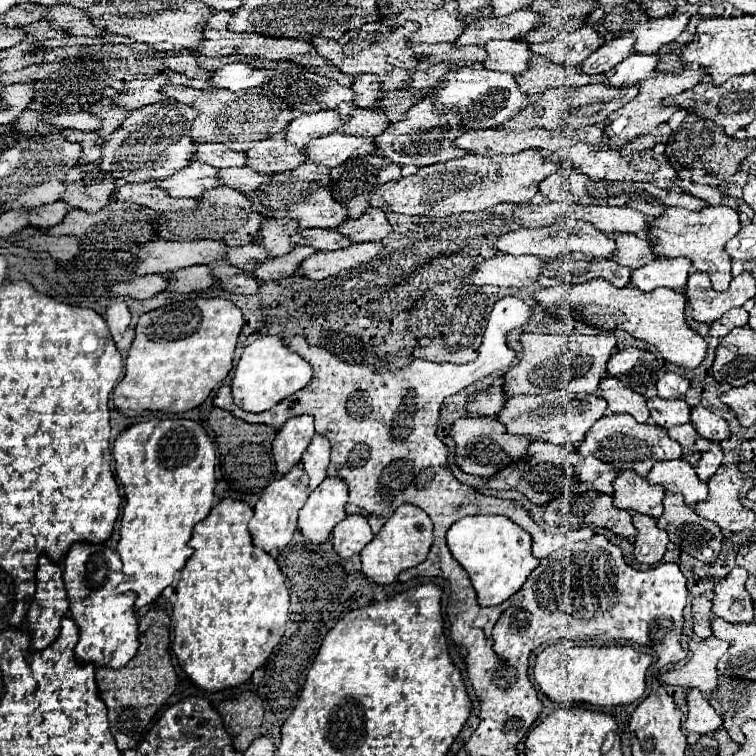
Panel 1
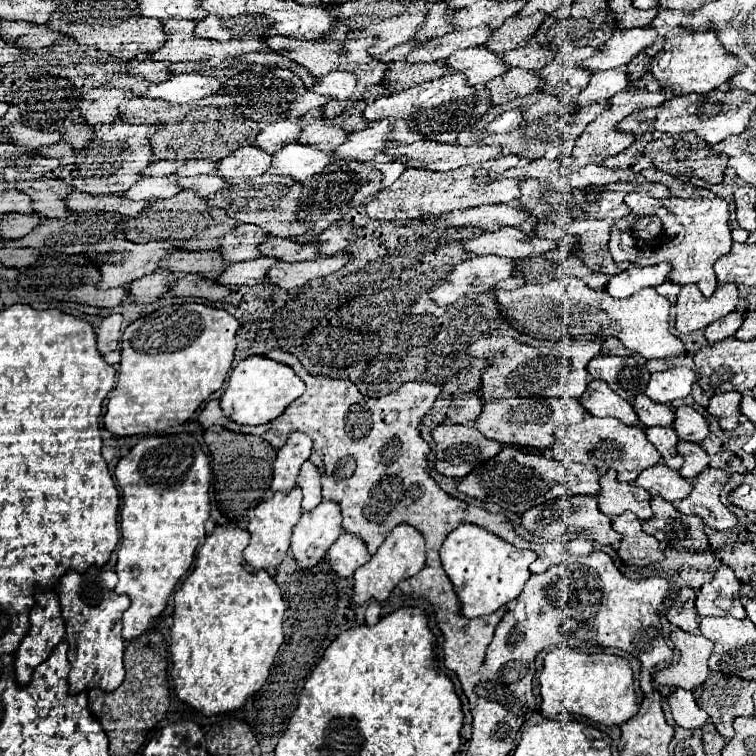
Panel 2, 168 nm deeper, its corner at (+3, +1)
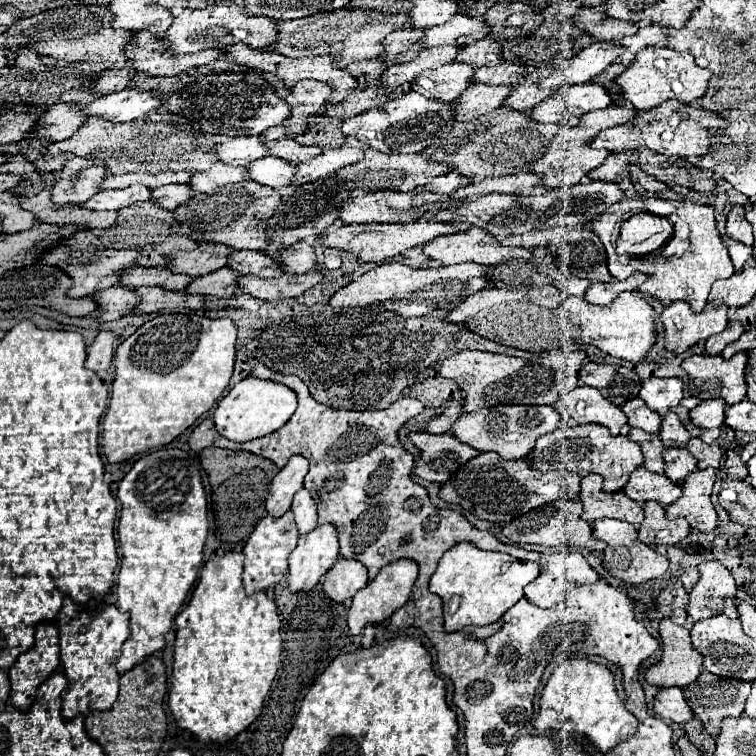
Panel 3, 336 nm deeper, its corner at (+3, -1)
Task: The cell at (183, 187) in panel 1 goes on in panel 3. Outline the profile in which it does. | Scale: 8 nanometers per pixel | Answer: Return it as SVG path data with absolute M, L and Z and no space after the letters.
M131 185L125 189L107 189L97 193L95 197L91 197L89 201L83 203L83 207L87 209L121 209L121 207L129 207L131 203L137 201L147 201L151 199L151 189L149 187L141 187L141 185Z

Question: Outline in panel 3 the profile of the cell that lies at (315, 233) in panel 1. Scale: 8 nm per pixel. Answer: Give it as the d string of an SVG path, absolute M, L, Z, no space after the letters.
M233 251L229 255L231 269L239 271L241 275L259 275L259 277L277 277L281 271L281 263L269 257L263 251Z

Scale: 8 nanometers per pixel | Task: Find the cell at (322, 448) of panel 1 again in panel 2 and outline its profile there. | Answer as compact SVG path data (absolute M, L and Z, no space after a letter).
M305 461L305 465L299 471L299 479L297 479L297 487L303 491L303 513L313 511L319 503L321 503L321 483L319 483L321 475L319 469L311 463Z

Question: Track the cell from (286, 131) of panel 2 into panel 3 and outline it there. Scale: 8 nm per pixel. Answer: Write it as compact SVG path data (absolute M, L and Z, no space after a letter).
M247 135L247 137L227 137L217 147L219 159L231 165L249 165L255 159L269 155L269 147L263 135Z

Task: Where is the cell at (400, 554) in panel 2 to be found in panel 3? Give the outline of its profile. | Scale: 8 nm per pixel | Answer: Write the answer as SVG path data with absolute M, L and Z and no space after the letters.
M397 559L393 563L387 563L385 567L381 567L381 571L377 573L375 579L371 579L365 589L357 591L357 595L351 601L351 607L347 611L347 625L351 635L359 635L361 629L367 623L377 623L377 621L385 621L393 615L395 609L399 609L411 595L411 589L417 581L417 563L413 563L411 559Z

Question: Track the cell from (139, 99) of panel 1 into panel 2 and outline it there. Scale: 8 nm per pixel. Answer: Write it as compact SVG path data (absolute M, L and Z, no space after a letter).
M91 89L83 97L79 97L77 109L81 115L81 123L87 125L101 125L101 123L115 123L117 107L125 99L127 91L121 89Z

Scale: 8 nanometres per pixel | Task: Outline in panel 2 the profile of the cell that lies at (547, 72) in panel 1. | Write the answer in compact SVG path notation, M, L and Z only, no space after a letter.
M515 67L503 73L501 77L495 77L493 81L489 81L485 87L489 91L489 103L501 105L539 89L539 77L533 71Z

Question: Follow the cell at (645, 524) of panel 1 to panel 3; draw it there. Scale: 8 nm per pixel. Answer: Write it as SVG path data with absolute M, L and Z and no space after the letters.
M601 519L601 521L595 521L593 523L593 535L601 541L607 543L605 547L605 557L603 557L603 565L605 569L619 577L621 581L625 583L633 583L633 585L639 585L643 581L649 581L649 579L657 579L661 577L667 567L669 567L669 559L659 555L657 551L653 551L649 545L641 543L637 539L637 529L625 521L619 521L619 519Z

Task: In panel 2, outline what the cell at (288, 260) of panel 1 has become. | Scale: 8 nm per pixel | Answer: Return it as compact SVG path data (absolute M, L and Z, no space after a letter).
M263 257L253 261L241 261L229 265L217 279L219 285L235 287L235 285L257 285L265 281L265 273L269 267L273 267L277 261L263 261Z

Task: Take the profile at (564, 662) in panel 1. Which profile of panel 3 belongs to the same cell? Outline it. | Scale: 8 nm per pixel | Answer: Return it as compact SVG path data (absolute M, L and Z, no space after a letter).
M567 659L549 675L539 701L539 717L533 725L539 731L555 729L563 733L583 733L599 751L607 753L637 731L637 717L633 717L633 713L619 699L615 675L609 667L589 659Z

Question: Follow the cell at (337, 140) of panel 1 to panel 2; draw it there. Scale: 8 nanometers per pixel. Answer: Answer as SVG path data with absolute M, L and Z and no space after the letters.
M289 143L273 153L269 173L293 177L297 183L305 183L315 173L321 173L321 169L329 163L333 163L331 153L323 153L311 145Z

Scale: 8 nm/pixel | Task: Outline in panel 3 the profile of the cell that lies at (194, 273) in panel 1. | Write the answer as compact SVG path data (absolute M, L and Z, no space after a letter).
M115 285L99 291L97 295L93 295L93 299L99 303L99 319L113 321L129 315L137 307L137 289Z

